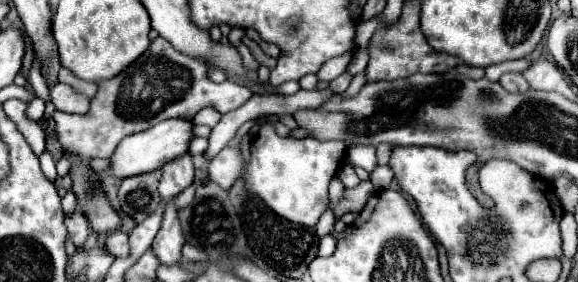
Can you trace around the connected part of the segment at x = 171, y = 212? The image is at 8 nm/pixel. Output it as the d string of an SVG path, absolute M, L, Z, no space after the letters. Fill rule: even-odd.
M168 202L164 210L164 220L162 228L158 230L154 242L152 242L152 252L160 260L160 264L178 264L182 260L182 246L186 244L186 238L180 230L180 220L178 220L178 210L174 208L174 202Z

